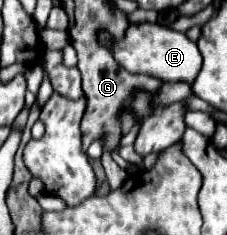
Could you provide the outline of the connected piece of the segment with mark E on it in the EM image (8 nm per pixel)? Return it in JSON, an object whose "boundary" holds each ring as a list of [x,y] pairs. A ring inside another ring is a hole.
{"boundary":[[[137,22],[129,24],[123,38],[113,38],[107,30],[99,30],[97,40],[101,46],[107,46],[117,60],[119,66],[123,66],[129,72],[141,72],[151,74],[155,78],[161,78],[163,82],[193,82],[199,68],[201,68],[201,56],[197,50],[197,44],[191,42],[183,32],[177,32],[169,26],[157,24],[157,22]]]}

